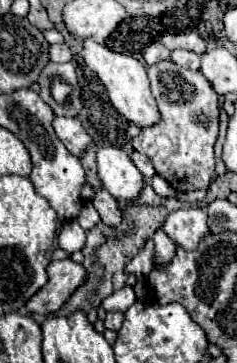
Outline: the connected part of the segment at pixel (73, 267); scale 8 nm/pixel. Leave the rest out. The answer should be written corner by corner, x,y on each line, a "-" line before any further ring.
51,260
47,266
47,284
45,288
41,288
41,292
37,292
35,296
31,296
29,304
25,304
25,308
33,314
53,314
57,312
65,300
73,294
73,290
77,286
83,284
85,280
85,268
73,260

